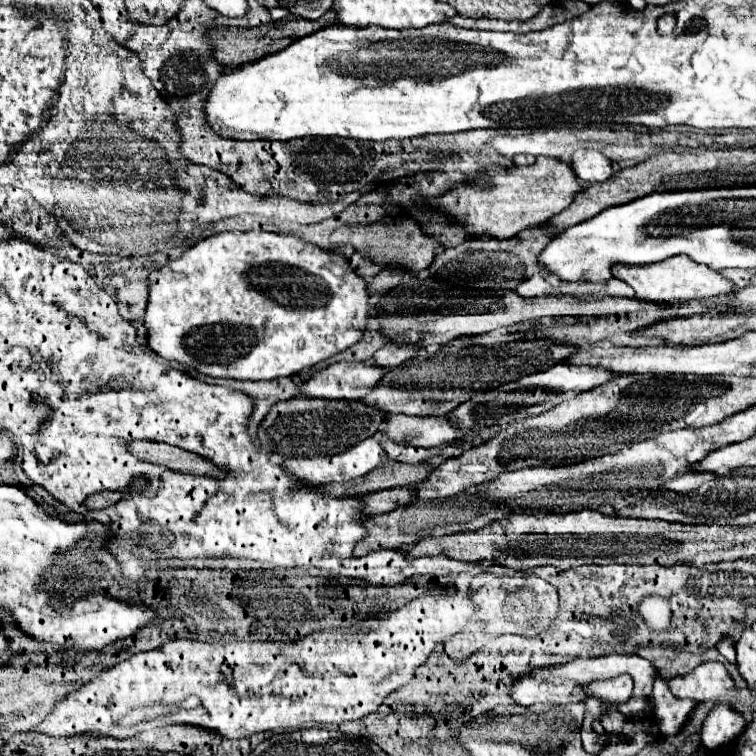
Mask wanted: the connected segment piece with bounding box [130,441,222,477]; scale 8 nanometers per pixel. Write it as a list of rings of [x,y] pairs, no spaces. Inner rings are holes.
[[[130,441],[130,453],[134,453],[134,457],[138,457],[142,461],[150,461],[150,463],[166,467],[170,471],[222,477],[222,469],[218,469],[218,465],[214,465],[212,461],[206,461],[204,457],[198,457],[194,453],[188,453],[184,449],[178,449],[178,447],[172,447],[166,443]]]

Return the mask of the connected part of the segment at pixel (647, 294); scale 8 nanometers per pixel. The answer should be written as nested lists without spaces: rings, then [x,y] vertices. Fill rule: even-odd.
[[[672,257],[668,261],[660,261],[654,265],[616,265],[614,267],[614,277],[626,281],[634,291],[638,299],[648,299],[648,301],[656,301],[656,303],[672,303],[672,301],[690,301],[690,299],[710,299],[710,297],[720,297],[720,295],[728,295],[734,291],[734,283],[712,271],[706,265],[694,263],[688,257]]]

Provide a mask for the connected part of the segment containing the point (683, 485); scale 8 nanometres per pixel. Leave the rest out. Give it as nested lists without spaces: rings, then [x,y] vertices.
[[[680,473],[670,483],[666,483],[666,489],[672,489],[676,493],[690,493],[696,491],[702,483],[712,481],[714,477],[714,473]]]

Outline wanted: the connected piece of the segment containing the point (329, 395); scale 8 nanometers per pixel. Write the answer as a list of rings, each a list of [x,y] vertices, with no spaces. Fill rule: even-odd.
[[[332,363],[320,371],[316,371],[312,377],[302,381],[298,385],[298,391],[306,397],[326,397],[326,399],[362,399],[366,389],[372,389],[382,379],[384,369],[376,367],[372,363]]]

